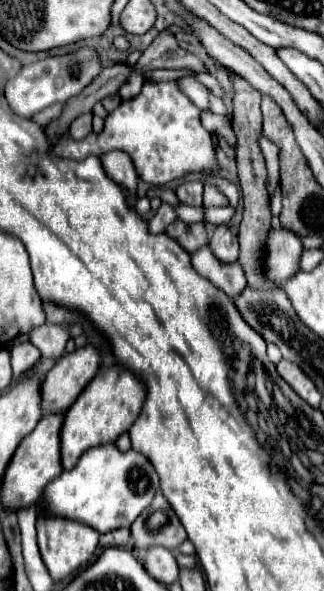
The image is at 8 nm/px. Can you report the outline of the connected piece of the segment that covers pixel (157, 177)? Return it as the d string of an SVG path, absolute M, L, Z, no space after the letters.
M144 82L138 96L122 102L104 120L102 134L90 132L84 140L60 140L54 148L58 156L84 158L88 154L102 156L108 150L124 150L136 164L138 176L150 184L166 184L186 172L214 168L216 148L210 132L200 124L200 110L182 94L176 82Z

